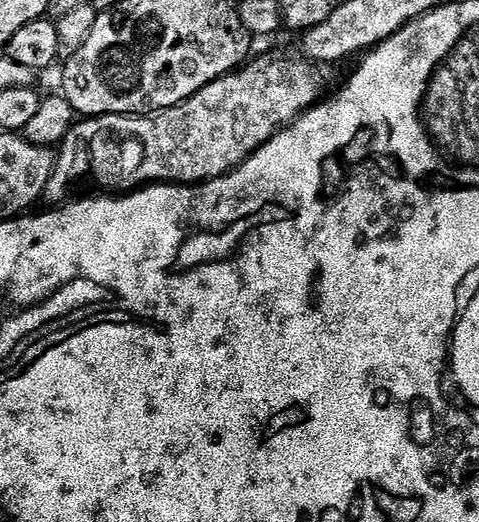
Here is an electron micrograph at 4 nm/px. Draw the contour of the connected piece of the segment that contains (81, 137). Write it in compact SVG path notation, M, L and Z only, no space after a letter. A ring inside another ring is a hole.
M293 57L250 60L244 67L215 79L210 85L188 97L182 105L163 109L152 115L104 113L101 117L78 120L56 150L53 174L45 188L44 200L61 203L78 191L92 190L89 189L92 185L98 185L101 188L98 190L109 195L124 195L150 183L195 185L212 181L215 177L224 177L259 147L263 147L263 143L271 140L279 130L322 100L321 73L317 70L320 68L308 59L300 60L296 61Z

